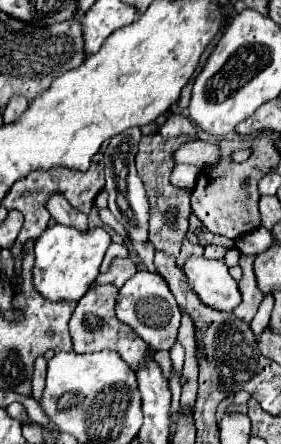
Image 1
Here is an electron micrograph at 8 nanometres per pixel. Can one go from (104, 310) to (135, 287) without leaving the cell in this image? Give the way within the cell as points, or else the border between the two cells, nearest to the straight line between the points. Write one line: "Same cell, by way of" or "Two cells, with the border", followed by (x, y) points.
Two cells, with the border (119, 289), (115, 309), (116, 316), (124, 324), (128, 324), (142, 340), (145, 340), (157, 351)

